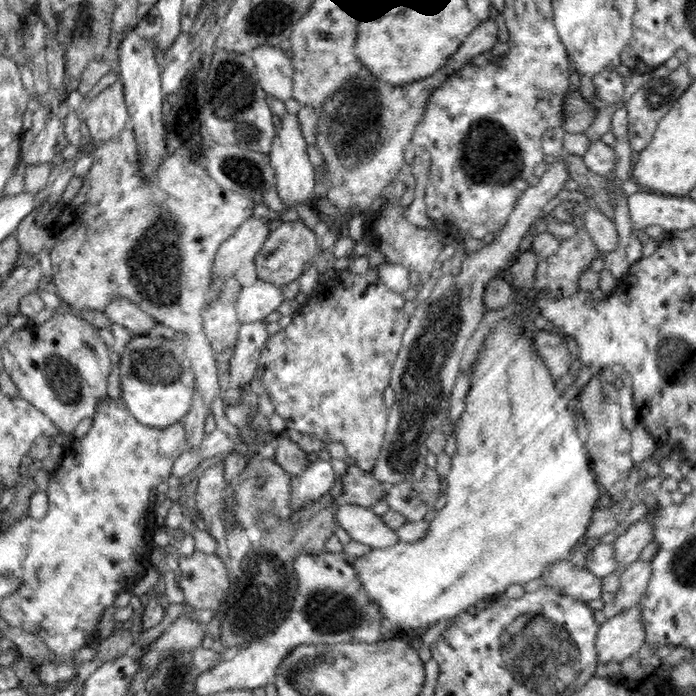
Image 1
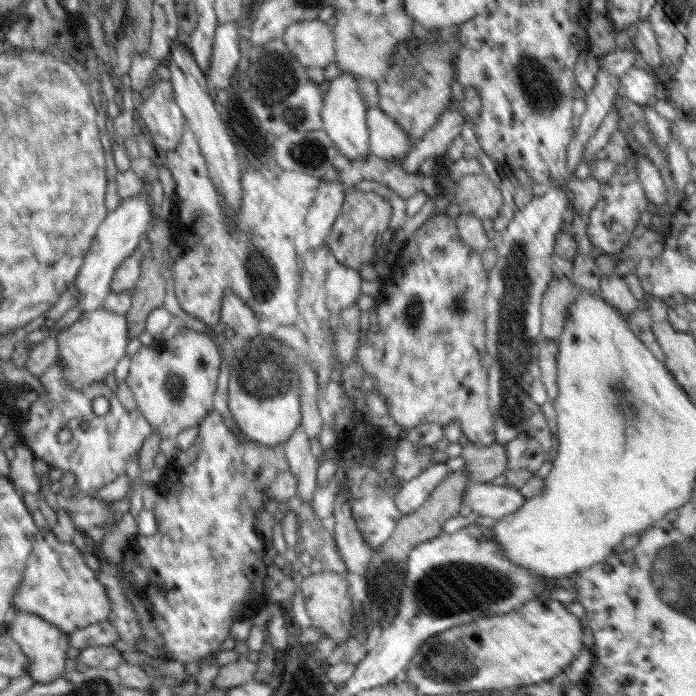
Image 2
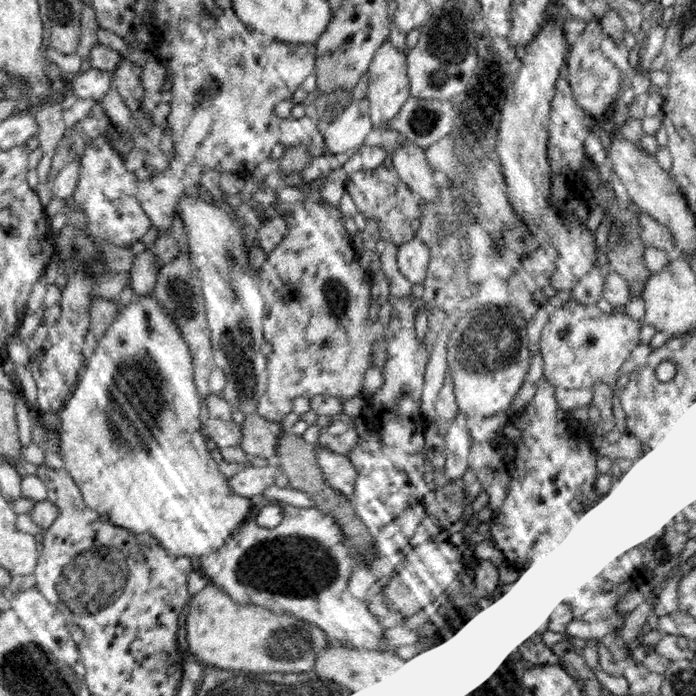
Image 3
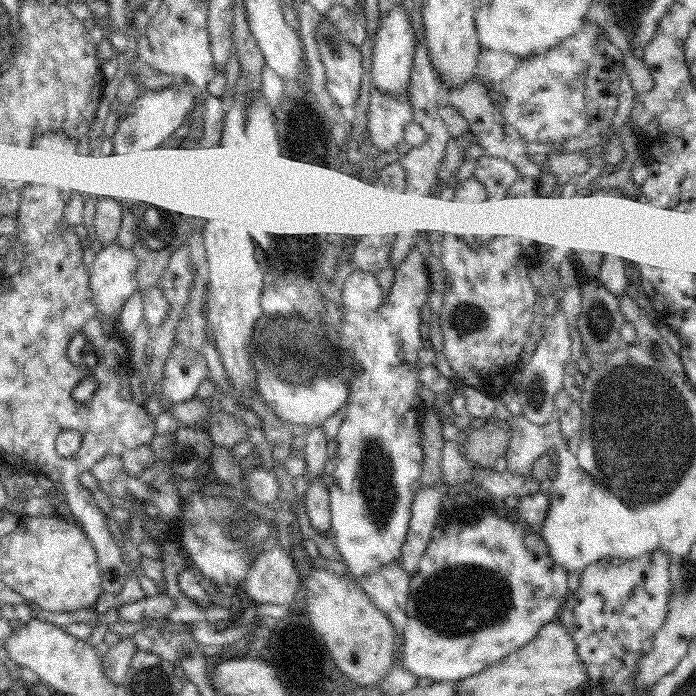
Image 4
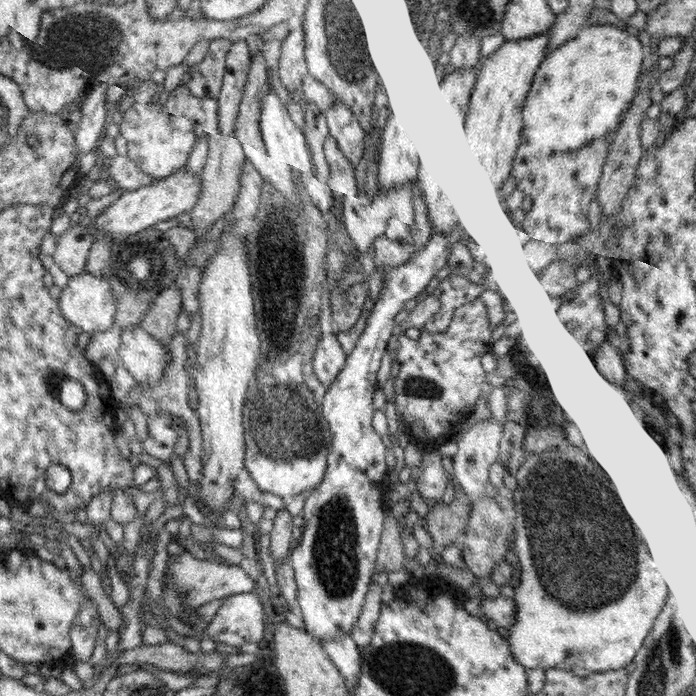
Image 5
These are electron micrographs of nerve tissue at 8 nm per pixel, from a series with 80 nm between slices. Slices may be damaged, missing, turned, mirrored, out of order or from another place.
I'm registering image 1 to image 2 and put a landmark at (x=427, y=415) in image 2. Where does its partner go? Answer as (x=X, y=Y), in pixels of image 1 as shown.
(x=319, y=426)

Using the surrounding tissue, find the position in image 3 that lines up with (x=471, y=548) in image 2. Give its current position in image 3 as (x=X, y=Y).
(x=280, y=526)

